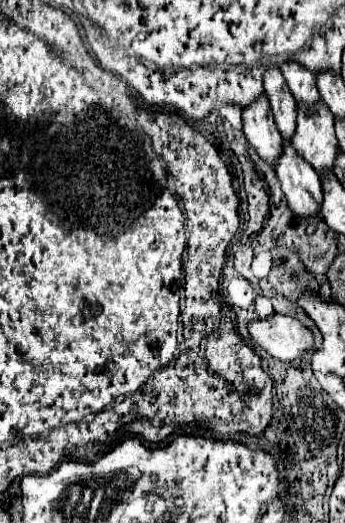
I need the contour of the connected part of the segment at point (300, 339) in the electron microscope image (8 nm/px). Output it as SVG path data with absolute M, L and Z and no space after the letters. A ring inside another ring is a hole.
M282 314L248 322L248 332L256 344L282 362L296 360L314 346L312 332L296 318Z

